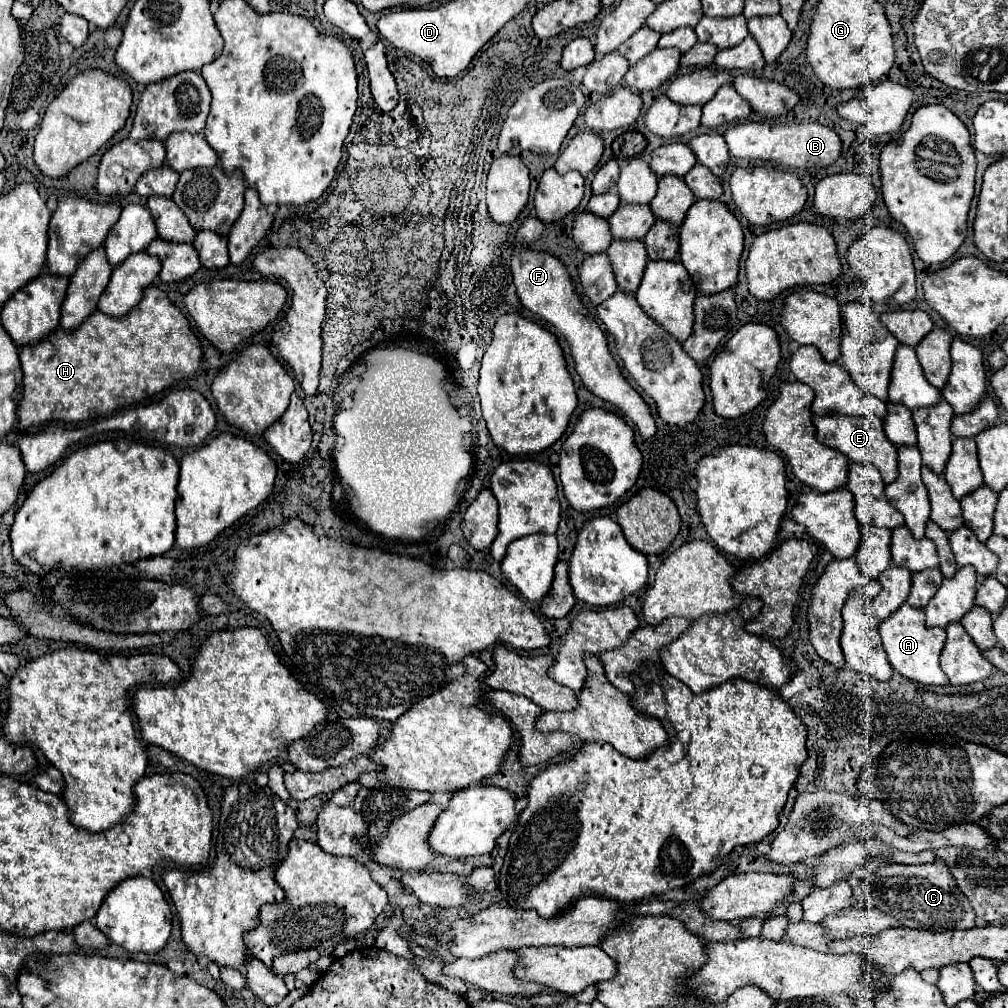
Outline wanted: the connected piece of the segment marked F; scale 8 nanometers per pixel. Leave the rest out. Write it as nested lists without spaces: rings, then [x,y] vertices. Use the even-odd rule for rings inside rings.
[[[525,250],[511,258],[511,274],[513,274],[513,282],[517,286],[517,296],[519,296],[521,304],[527,310],[531,310],[533,314],[537,314],[541,320],[555,326],[565,336],[565,340],[571,348],[571,356],[575,360],[575,370],[581,376],[583,386],[589,392],[593,392],[595,396],[603,398],[605,402],[611,402],[627,418],[631,418],[643,440],[651,438],[655,434],[655,422],[649,414],[649,408],[647,408],[645,400],[629,386],[629,382],[619,372],[617,362],[609,354],[605,334],[601,332],[599,324],[593,318],[589,318],[587,308],[581,304],[579,296],[573,290],[573,282],[569,278],[565,266],[547,252]]]

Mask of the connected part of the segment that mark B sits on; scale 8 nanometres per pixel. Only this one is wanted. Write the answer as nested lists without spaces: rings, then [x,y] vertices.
[[[759,122],[733,124],[725,132],[725,142],[729,154],[735,158],[761,160],[783,168],[827,168],[841,156],[841,138],[829,126],[809,122],[809,124],[785,124],[769,126]]]

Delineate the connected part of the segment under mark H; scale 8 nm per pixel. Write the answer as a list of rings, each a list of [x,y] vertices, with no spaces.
[[[149,286],[143,300],[135,310],[123,318],[111,318],[95,310],[87,322],[77,330],[65,332],[57,328],[49,334],[47,342],[25,346],[19,350],[23,370],[23,402],[17,410],[21,428],[43,426],[49,422],[87,422],[93,416],[107,416],[119,408],[127,408],[147,396],[155,396],[173,384],[193,378],[201,370],[203,350],[201,342],[191,330],[187,318],[177,306],[171,304],[167,294],[155,286]]]

